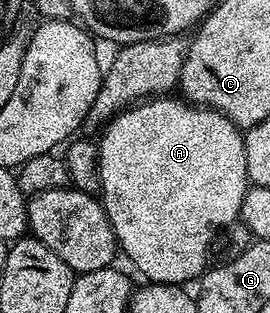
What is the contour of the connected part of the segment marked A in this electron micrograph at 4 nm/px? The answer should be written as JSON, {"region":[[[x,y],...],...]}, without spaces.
{"region":[[[149,98],[141,103],[133,104],[132,107],[117,112],[107,124],[103,125],[98,136],[100,150],[100,191],[102,203],[106,214],[110,218],[110,226],[116,235],[116,242],[121,253],[128,255],[128,260],[141,272],[148,282],[157,284],[187,285],[187,280],[195,281],[205,271],[209,263],[208,251],[212,248],[212,239],[216,231],[227,229],[229,224],[237,223],[240,215],[240,207],[244,201],[244,195],[250,187],[246,174],[246,150],[244,149],[244,132],[237,128],[232,121],[227,120],[221,112],[213,108],[197,106],[183,98]]]}

